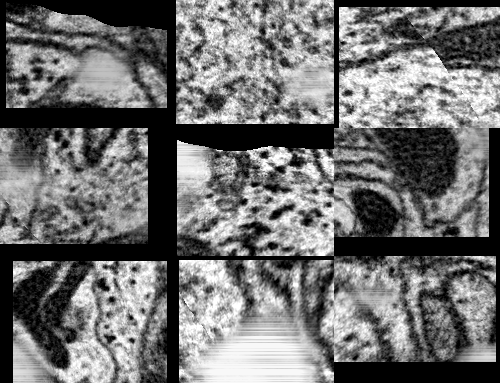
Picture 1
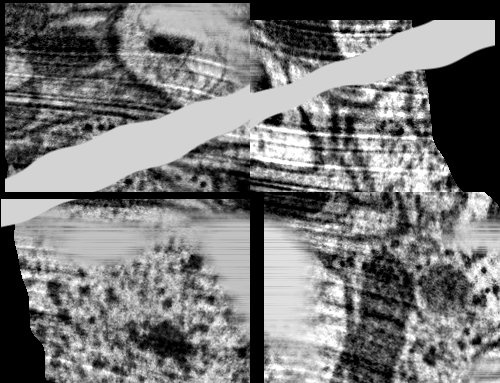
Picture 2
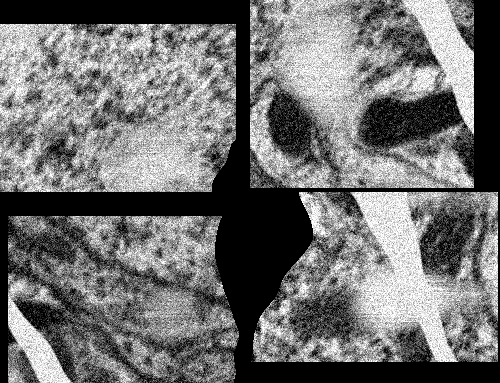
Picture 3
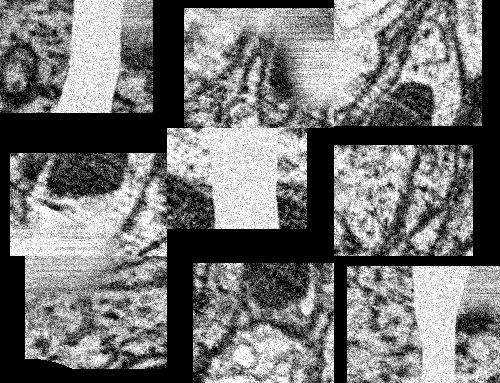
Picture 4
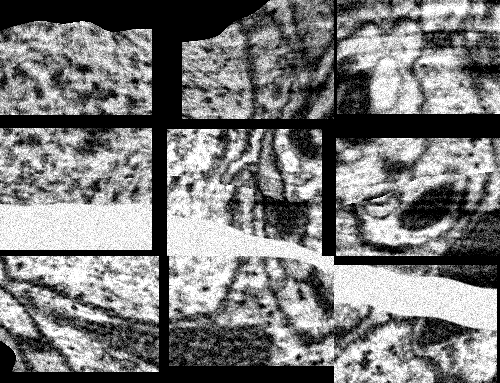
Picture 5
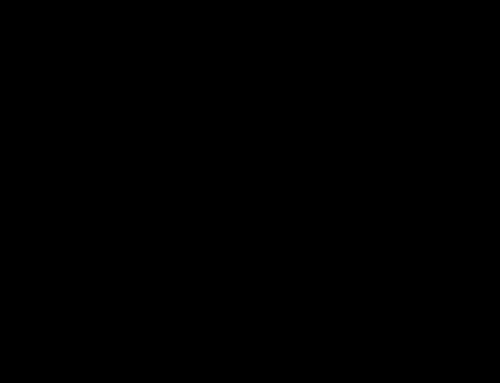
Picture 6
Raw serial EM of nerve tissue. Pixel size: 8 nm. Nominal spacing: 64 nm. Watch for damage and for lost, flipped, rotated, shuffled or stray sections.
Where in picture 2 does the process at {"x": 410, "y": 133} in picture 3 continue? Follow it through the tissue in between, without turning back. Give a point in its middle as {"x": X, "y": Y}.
{"x": 180, "y": 39}

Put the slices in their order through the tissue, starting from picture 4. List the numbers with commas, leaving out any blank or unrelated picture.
4, 2, 5, 1, 3

